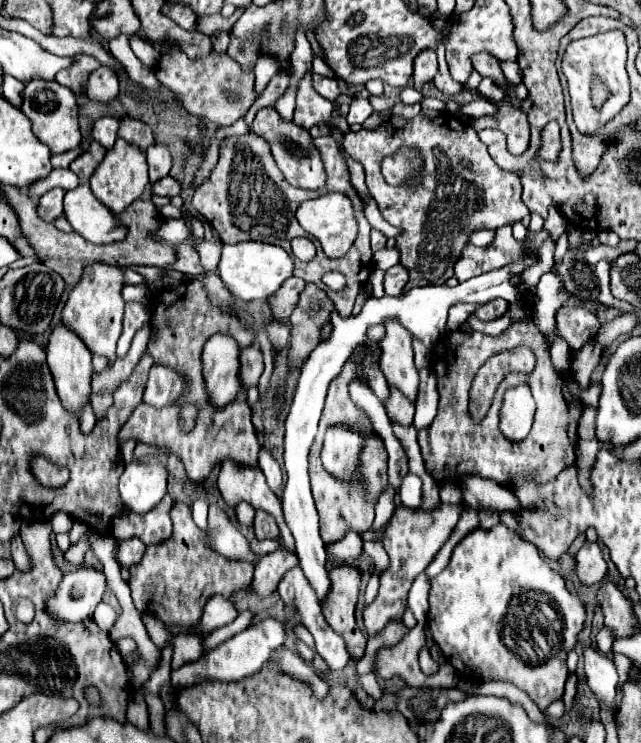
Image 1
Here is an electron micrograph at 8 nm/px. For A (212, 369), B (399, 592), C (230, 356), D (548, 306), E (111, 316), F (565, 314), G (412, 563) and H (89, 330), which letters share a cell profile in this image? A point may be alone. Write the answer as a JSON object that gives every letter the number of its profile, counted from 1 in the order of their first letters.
{"A":1,"B":2,"C":1,"D":3,"E":4,"F":5,"G":2,"H":4}

